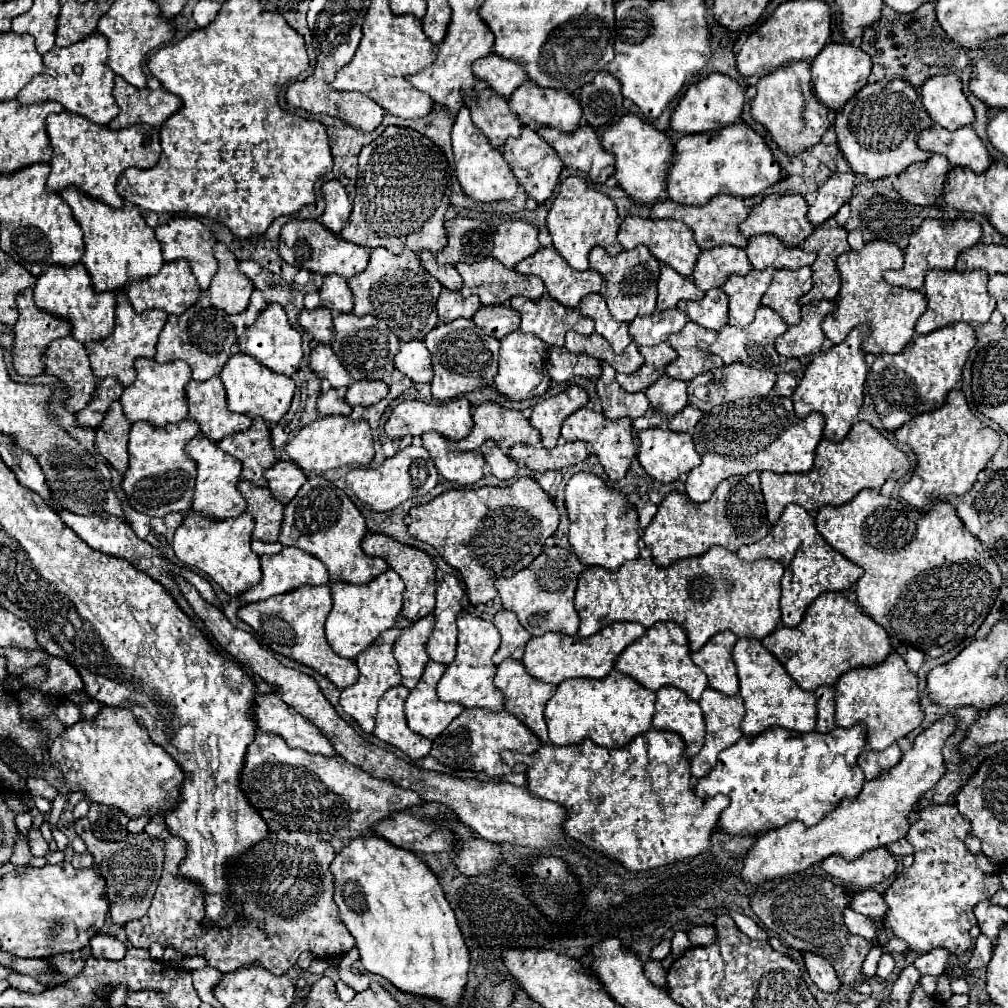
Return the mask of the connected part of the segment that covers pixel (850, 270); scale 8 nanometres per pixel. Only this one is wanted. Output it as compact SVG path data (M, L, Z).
M874 240L868 242L860 252L844 252L836 260L840 278L842 278L842 290L836 298L838 308L828 314L822 322L822 330L828 340L834 344L840 344L848 332L856 324L870 324L872 334L864 342L864 352L872 354L890 354L890 352L902 352L904 346L912 340L914 336L914 324L920 318L922 312L926 312L926 296L916 290L908 288L896 288L890 286L884 280L886 270L900 270L904 266L904 254L894 242L882 242Z

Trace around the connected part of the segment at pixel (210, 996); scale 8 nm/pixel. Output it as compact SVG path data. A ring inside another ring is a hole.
M206 966L202 970L194 970L194 988L196 988L202 1002L218 1004L214 998L214 986L222 980L222 976L224 974L220 970L214 970L210 966Z

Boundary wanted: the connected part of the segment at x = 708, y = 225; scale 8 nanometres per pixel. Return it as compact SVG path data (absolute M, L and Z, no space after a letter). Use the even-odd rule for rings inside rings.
M718 194L704 206L682 206L672 200L664 200L664 202L652 204L652 208L650 208L652 218L672 218L672 220L678 220L678 222L684 222L686 226L690 226L694 232L694 240L702 250L716 248L716 246L744 248L748 242L738 232L738 224L748 216L748 212L750 212L750 208L746 206L746 202L742 198L736 198L730 194Z

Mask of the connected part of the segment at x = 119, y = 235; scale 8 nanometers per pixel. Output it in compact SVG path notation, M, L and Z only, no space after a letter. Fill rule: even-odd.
M76 186L62 190L62 198L68 202L76 222L84 230L86 250L82 262L92 276L96 292L120 290L128 280L142 280L162 268L164 258L160 244L156 242L154 230L142 220L138 208L114 210L112 206L106 206L104 202L82 194L82 190L78 190Z

